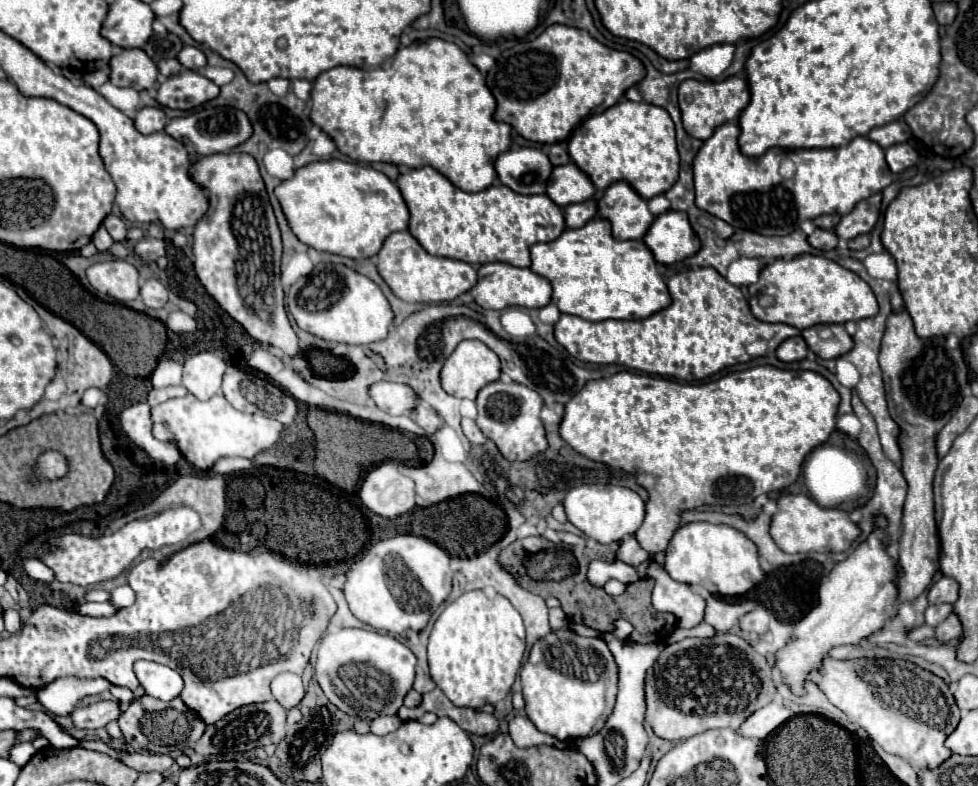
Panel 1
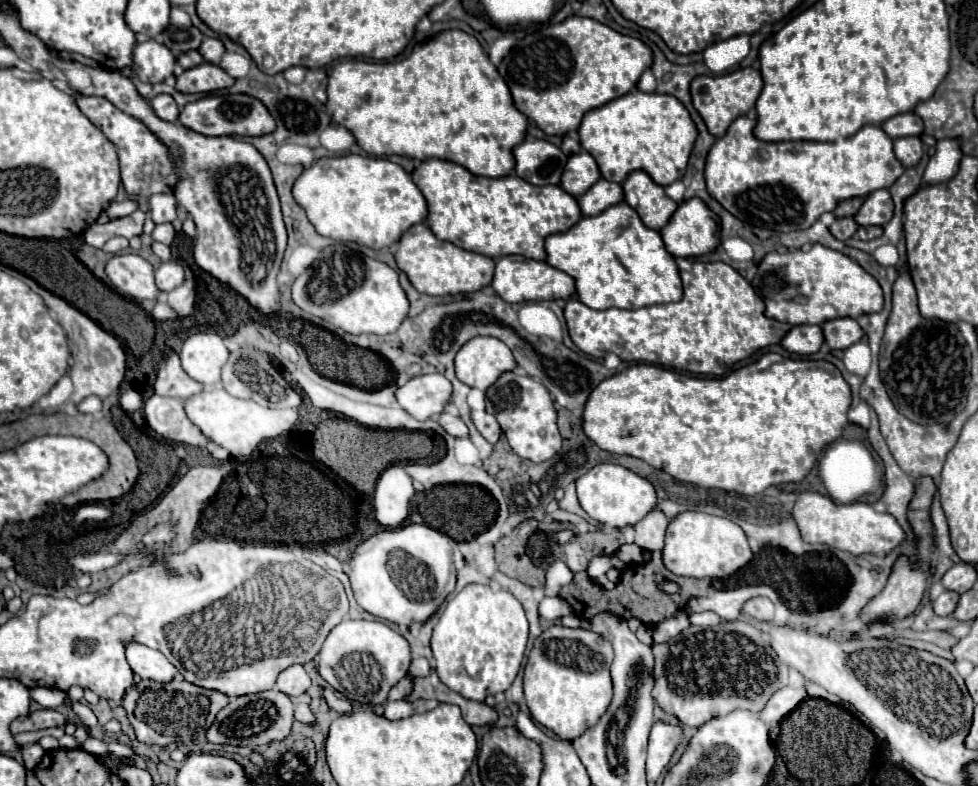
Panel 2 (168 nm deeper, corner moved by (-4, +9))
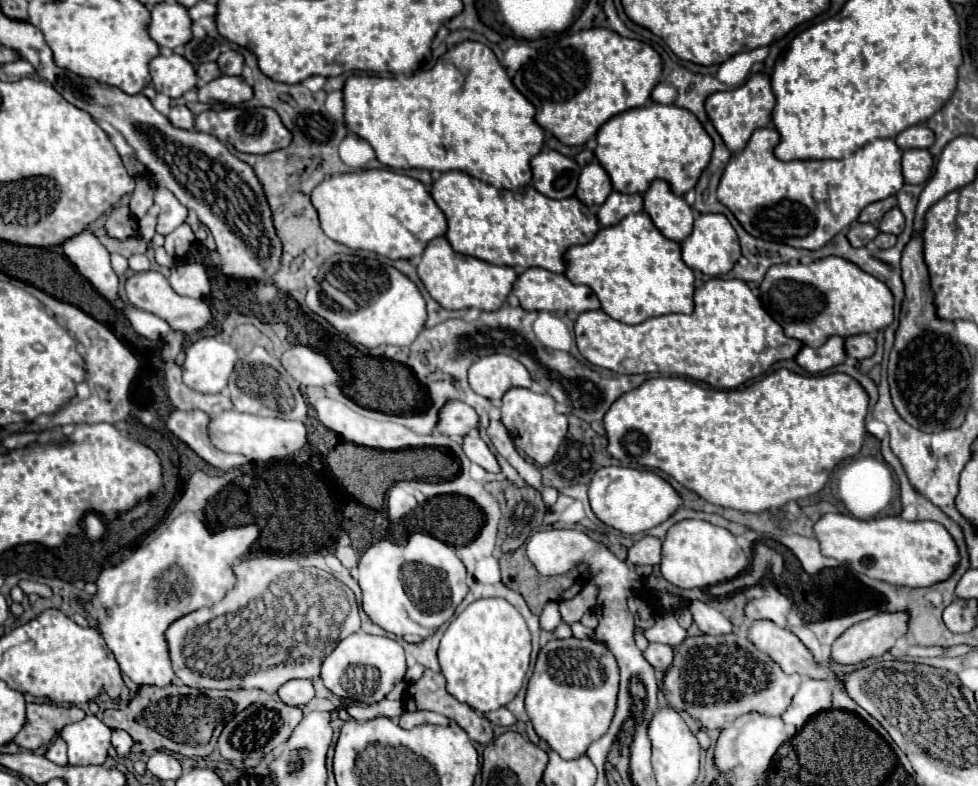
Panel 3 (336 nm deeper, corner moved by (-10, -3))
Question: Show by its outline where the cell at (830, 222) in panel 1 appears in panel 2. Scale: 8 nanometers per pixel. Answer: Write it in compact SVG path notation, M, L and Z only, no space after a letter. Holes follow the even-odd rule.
M864 197L842 201L842 203L836 207L834 215L836 215L836 217L854 217L854 215L858 213L858 209L860 209L860 205L862 205L862 203L864 203Z

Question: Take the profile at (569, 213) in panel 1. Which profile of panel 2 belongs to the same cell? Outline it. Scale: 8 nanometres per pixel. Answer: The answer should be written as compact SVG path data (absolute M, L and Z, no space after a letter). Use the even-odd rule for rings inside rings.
M600 179L598 183L594 183L594 187L590 187L590 191L578 197L578 203L584 215L598 215L610 205L616 205L622 201L624 201L622 185L606 181L606 179Z

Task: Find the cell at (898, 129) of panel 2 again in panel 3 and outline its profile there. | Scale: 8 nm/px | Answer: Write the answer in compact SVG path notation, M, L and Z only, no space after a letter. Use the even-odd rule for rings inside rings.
M914 125L914 127L908 127L902 133L898 133L898 137L894 141L900 149L914 149L914 147L928 149L934 143L934 135L926 125Z

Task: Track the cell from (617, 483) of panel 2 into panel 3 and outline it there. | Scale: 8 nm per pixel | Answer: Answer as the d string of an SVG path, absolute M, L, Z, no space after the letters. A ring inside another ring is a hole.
M614 465L596 471L588 487L588 497L594 515L604 525L624 535L638 535L660 525L682 505L680 495L658 475L650 471L638 471L638 469L614 467Z

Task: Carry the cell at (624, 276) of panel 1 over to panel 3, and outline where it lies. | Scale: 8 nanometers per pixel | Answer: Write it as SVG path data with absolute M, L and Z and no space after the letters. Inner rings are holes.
M632 213L624 217L620 223L612 227L602 227L596 237L586 245L574 245L564 255L566 277L572 283L590 287L600 299L600 309L608 313L612 319L636 325L650 317L666 315L666 313L690 313L694 309L694 273L680 257L680 245L676 241L666 239L652 223L648 213Z

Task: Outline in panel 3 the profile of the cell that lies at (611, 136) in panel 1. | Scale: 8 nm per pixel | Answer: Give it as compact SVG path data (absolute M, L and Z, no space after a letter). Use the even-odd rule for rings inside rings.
M648 103L614 115L600 127L596 141L594 157L608 171L612 187L626 195L642 195L654 179L670 183L672 193L684 195L696 185L712 153L710 135L688 109L660 103Z

